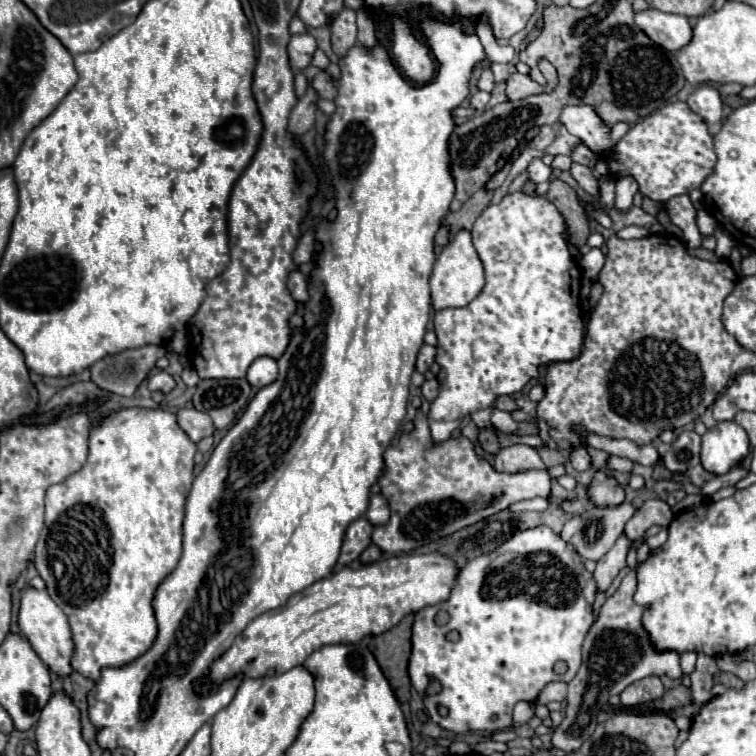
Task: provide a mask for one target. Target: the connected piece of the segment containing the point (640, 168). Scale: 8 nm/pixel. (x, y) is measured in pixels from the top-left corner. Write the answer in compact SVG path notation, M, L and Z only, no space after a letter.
M685 102L667 104L665 108L661 108L661 110L653 112L651 116L643 118L639 124L631 126L627 130L627 134L619 140L617 150L607 158L613 176L631 174L639 182L639 192L649 196L655 202L667 202L673 196L689 194L691 190L699 188L703 184L703 180L713 172L715 160L717 160L717 156L713 152L713 138L707 132L705 120L699 114L691 112Z

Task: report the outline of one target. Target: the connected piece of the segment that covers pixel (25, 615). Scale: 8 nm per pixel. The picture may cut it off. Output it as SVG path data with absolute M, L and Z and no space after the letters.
M25 586L21 592L21 610L19 610L19 628L21 634L27 638L31 648L39 654L39 658L57 674L69 676L73 672L71 668L71 628L67 622L67 616L63 610L51 600L51 596L45 590L35 590Z

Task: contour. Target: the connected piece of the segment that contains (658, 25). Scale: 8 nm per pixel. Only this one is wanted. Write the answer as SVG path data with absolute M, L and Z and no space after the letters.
M647 8L643 12L635 14L635 24L659 46L665 50L677 52L691 40L691 26L685 16L679 14L667 14L655 8Z

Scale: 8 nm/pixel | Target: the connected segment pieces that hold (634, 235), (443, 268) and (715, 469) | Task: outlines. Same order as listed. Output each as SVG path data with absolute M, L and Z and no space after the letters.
M628 226L621 229L616 235L622 239L637 239L650 235L650 232L643 227Z
M459 230L453 236L453 240L443 248L443 252L437 256L429 276L429 284L431 284L431 304L435 310L467 306L481 292L485 284L483 264L471 244L471 234L467 230Z
M717 422L703 434L701 464L713 474L729 472L749 454L747 432L735 422Z

